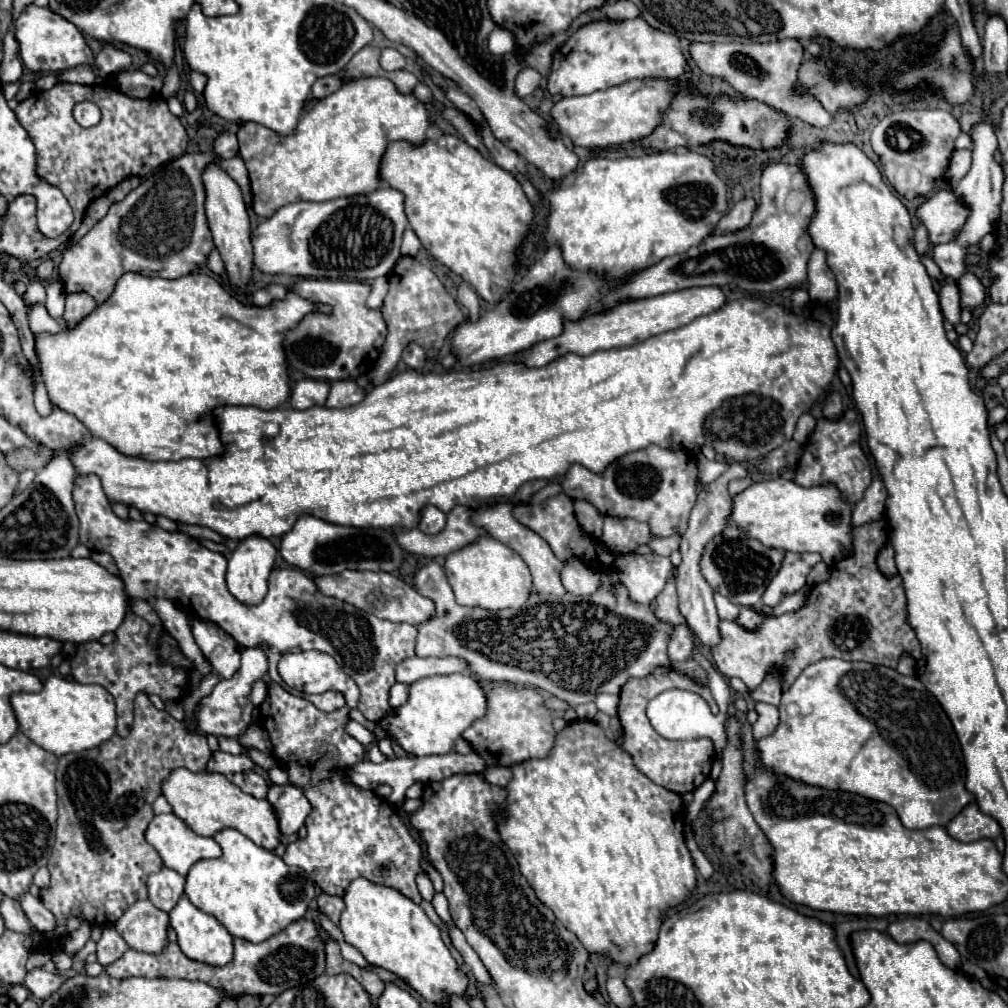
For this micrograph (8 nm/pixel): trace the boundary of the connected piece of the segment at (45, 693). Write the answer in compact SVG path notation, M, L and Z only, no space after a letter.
M52 675L44 681L42 691L38 693L10 695L10 705L20 731L30 737L30 741L58 757L98 747L116 733L114 699L100 685L82 685L78 681Z

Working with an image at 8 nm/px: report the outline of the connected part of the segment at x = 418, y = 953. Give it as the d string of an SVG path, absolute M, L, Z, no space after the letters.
M364 877L354 879L346 891L344 891L344 903L346 909L342 911L340 923L338 927L344 933L344 941L354 945L370 965L388 969L392 973L396 973L398 977L402 977L412 989L416 989L426 1001L432 1001L436 1005L446 1007L446 995L448 993L456 993L456 995L464 995L468 979L466 975L458 969L454 957L450 955L450 949L444 945L442 937L440 937L440 929L428 919L428 915L422 911L420 905L416 905L412 899L404 897L400 891L396 891L394 887L386 887L374 881L368 881Z

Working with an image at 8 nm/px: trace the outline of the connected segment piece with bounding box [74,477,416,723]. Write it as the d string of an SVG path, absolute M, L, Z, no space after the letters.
M76 477L76 483L74 483L74 505L76 505L78 519L80 519L80 543L84 543L84 545L86 545L88 549L92 549L92 551L106 551L106 553L110 553L110 555L114 557L114 561L116 561L116 565L118 565L118 569L120 569L120 577L122 577L122 581L124 581L124 589L126 589L126 593L128 593L130 597L140 597L140 599L146 599L146 601L156 599L156 597L172 599L184 613L188 613L188 615L192 615L192 617L202 617L202 619L206 619L206 621L216 623L220 629L224 629L228 635L232 635L232 639L238 643L240 649L248 649L248 647L260 647L260 649L264 649L264 653L266 653L266 657L268 657L268 673L266 673L266 675L268 675L270 681L280 683L282 687L286 687L286 685L284 685L282 679L278 677L276 663L278 663L278 659L280 659L284 653L308 651L308 649L318 649L318 651L322 651L322 653L328 653L328 655L336 657L336 661L346 669L346 673L358 683L358 687L360 687L360 703L358 703L358 709L362 711L362 715L364 715L368 721L378 723L378 721L382 719L382 713L386 713L386 709L390 709L388 697L386 697L386 695L388 695L388 691L390 691L390 685L394 685L394 665L396 665L398 661L406 659L406 657L414 657L414 639L416 639L416 627L414 627L414 625L382 621L382 619L374 617L372 613L366 613L366 611L356 609L354 605L348 605L348 603L344 603L344 601L338 601L338 599L334 599L334 597L324 597L324 595L320 595L320 591L318 591L318 587L314 585L314 581L312 581L310 577L306 577L304 571L298 571L298 569L272 569L270 579L268 579L268 593L266 593L264 601L258 603L258 605L244 605L244 603L240 603L234 595L230 595L230 591L228 591L228 587L226 587L226 577L224 577L224 575L226 575L226 557L224 557L222 553L216 553L216 551L206 549L206 547L200 545L194 537L190 537L190 535L186 535L186 533L180 533L180 531L168 533L168 531L160 529L158 525L150 525L150 523L146 523L146 521L132 521L132 519L124 521L124 519L116 517L114 511L112 511L112 507L110 507L110 501L108 501L106 495L102 493L102 487L100 487L98 477Z

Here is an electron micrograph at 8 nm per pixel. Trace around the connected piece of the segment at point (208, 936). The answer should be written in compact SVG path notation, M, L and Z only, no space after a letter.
M186 895L180 897L180 901L178 901L176 907L168 913L168 917L170 917L172 929L174 929L176 935L178 935L178 945L180 945L182 953L184 953L188 959L202 961L202 963L216 965L216 967L222 967L222 965L226 965L226 963L232 961L232 951L234 951L232 935L226 931L226 927L224 927L218 919L214 919L212 915L208 915L208 913L200 911L198 907L194 907Z

